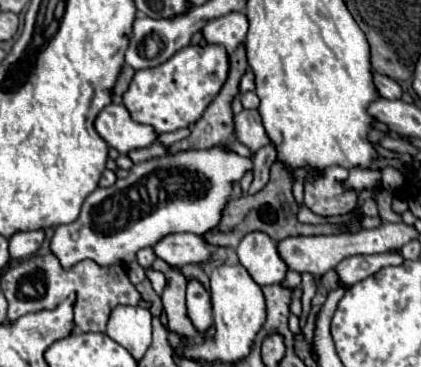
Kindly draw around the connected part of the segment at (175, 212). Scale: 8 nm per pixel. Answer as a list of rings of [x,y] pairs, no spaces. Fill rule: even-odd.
[[[212,146],[208,150],[182,150],[176,154],[168,154],[162,158],[152,158],[146,162],[138,162],[130,168],[126,178],[118,178],[114,186],[96,188],[82,206],[80,218],[72,224],[62,224],[56,228],[52,236],[52,252],[58,256],[60,264],[68,270],[80,260],[94,260],[100,266],[110,264],[128,264],[136,258],[136,252],[154,246],[160,238],[176,232],[194,232],[206,234],[220,224],[220,218],[226,210],[226,204],[232,196],[232,186],[242,180],[242,176],[252,168],[250,158],[242,158],[224,146]]]

